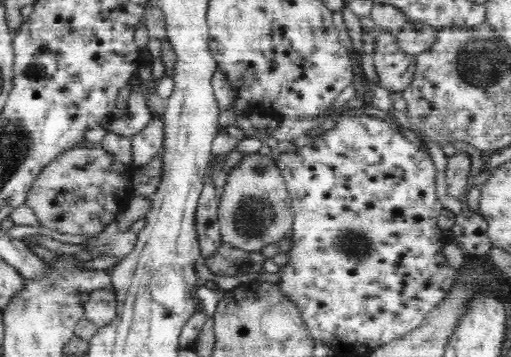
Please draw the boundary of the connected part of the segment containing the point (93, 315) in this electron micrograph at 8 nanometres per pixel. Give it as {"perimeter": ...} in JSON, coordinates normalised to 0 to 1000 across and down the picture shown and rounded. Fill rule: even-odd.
{"perimeter":[[[219,801],[176,818],[162,849],[166,888],[194,919],[215,910],[229,882],[229,838]]]}

